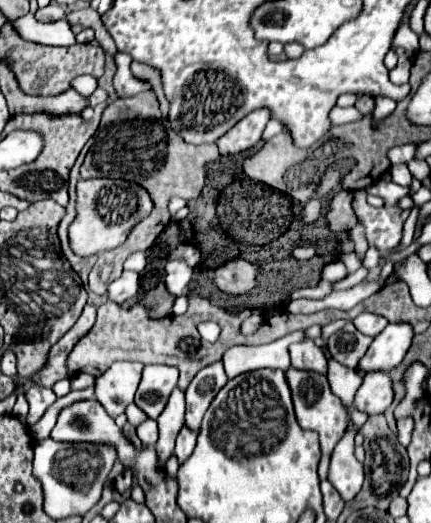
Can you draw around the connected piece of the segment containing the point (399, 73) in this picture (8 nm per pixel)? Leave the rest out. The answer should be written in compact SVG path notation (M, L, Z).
M399 57L399 63L397 67L389 73L389 79L395 83L395 85L403 85L409 81L409 69L411 69L411 59L409 57Z

